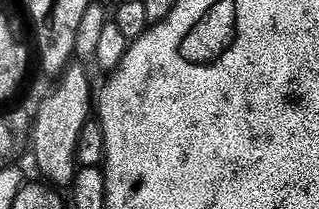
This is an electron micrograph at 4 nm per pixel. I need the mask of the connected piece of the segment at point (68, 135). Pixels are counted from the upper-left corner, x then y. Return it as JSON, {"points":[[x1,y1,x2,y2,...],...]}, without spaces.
{"points":[[67,68,58,85,42,101,38,113,32,117,32,153,42,172,41,180,54,187,73,186,76,172,78,140,92,117,92,89,90,79,82,69]]}

